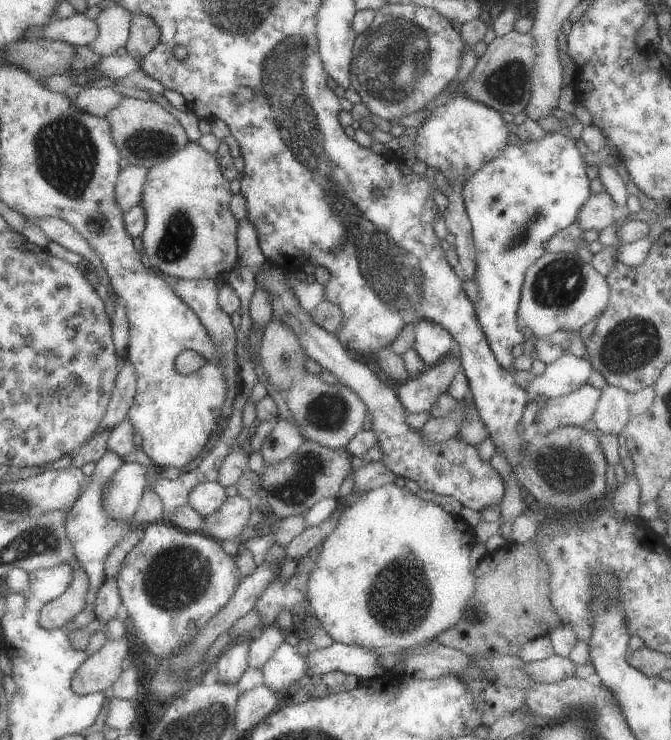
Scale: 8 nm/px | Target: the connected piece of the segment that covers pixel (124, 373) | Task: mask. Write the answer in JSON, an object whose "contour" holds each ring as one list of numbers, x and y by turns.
{"contour":[[123,359,108,408,102,416,102,422,90,436,94,437,102,430,113,430,124,418,127,418,128,410,132,408,132,402,136,396,136,376,138,374,135,372,134,362]]}

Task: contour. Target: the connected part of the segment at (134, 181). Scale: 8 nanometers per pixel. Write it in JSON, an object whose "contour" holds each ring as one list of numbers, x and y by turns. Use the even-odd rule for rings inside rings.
{"contour":[[132,164,125,170,121,170,114,190,114,199,122,212,128,212,142,200,142,190,148,178,148,169,146,166]]}

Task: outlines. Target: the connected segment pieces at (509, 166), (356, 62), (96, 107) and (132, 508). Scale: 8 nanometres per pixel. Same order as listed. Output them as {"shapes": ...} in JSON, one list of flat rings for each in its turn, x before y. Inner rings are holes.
{"shapes":[[[564,128,547,133,542,139,527,139,523,141,521,137,518,144,509,143,498,156,482,164,482,168,478,168,478,172,468,178,462,191,475,247,476,276,473,281,478,291,473,306,476,320,499,366,510,373,516,371,513,366,515,359,511,355,512,348,518,344,526,344,524,334,518,328,518,304,524,274,530,264,546,252,546,242,578,220,578,212,592,196,592,180,586,174,588,164,582,160,582,153,576,145,577,140,571,139]],[[409,1,400,4,386,4,386,6,376,11,376,16,374,20,372,20,372,24,370,24,362,34,356,35,353,60,350,68,350,84,359,94,361,102,368,108,372,119,379,116,384,120,392,122,393,120,396,120,396,118,409,116,425,109,426,104,430,104,438,94,442,94,442,92,450,86,450,82,456,80,456,76,458,76,458,68,462,68,462,54,464,54,464,50,466,50,466,44,464,40,462,40,462,36,460,36,459,27,453,26,448,19,444,18,444,16,440,16,436,10,418,6]],[[101,82,92,86,92,88,85,88,74,98,76,108,80,108,84,112,90,112,95,116,104,117,114,108,118,108,118,104,122,104,122,100,126,96,120,94,118,90,114,90,113,85]],[[137,462,122,464,115,477,110,480,106,496,102,498,106,512,114,520,131,522,146,492,147,482,146,466]]]}

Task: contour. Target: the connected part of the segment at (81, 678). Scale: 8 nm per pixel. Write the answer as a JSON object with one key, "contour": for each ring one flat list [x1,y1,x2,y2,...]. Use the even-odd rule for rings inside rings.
{"contour":[[126,635,118,640,107,640,106,645,99,649,90,659,86,660,71,681,71,689,78,695,89,695,106,691,117,680,122,671,122,662,127,658,129,652,128,639]]}

